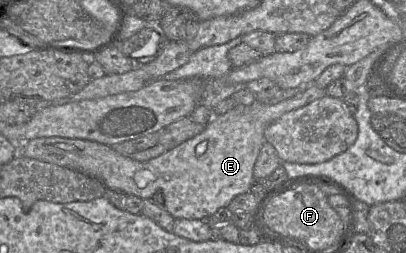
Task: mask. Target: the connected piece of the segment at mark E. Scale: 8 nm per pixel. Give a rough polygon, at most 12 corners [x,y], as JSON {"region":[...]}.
{"region":[[326,95],[213,116],[145,162],[106,144],[41,137],[18,154],[206,220],[250,192],[267,126]]}

